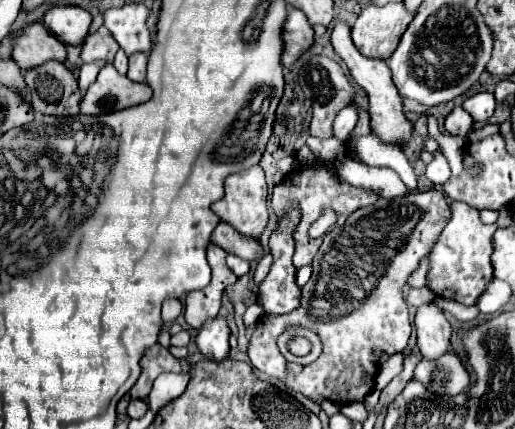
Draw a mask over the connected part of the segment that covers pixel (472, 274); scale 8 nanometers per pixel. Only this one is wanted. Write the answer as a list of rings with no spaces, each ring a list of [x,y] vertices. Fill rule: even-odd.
[[[451,202],[451,220],[445,224],[439,234],[435,246],[431,248],[429,274],[425,286],[437,296],[457,300],[465,306],[473,306],[479,296],[485,292],[489,282],[493,280],[491,268],[491,240],[497,230],[497,224],[483,224],[479,218],[479,210],[465,202]]]

